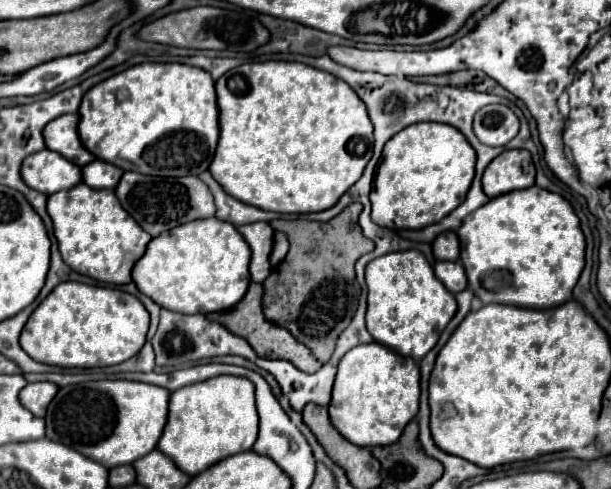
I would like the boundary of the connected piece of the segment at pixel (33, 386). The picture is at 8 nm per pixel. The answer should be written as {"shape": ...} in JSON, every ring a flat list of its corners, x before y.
{"shape":[[28,383,20,391,20,403,30,409,36,417,46,417,46,409,56,393,58,385,54,383]]}

